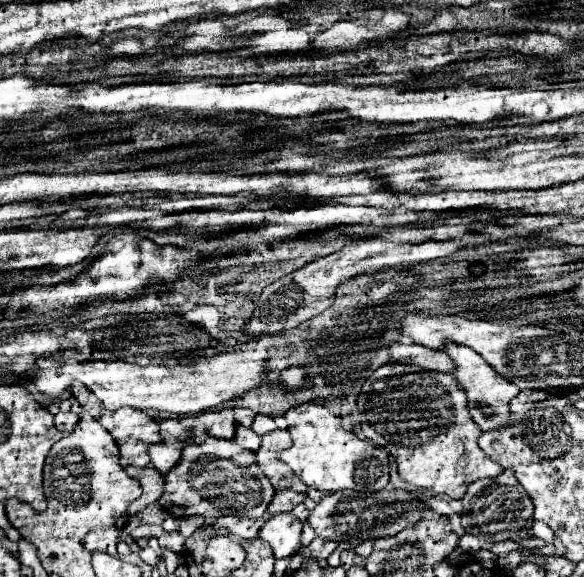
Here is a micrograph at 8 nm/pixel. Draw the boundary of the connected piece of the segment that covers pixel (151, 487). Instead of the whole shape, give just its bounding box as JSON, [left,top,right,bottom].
[125,467,163,517]

